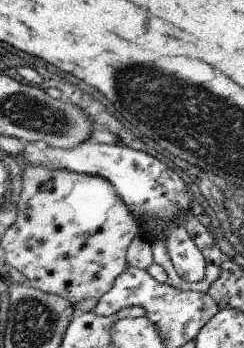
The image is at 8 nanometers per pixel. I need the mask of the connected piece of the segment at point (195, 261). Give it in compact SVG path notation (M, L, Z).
M184 227L167 228L165 244L174 270L181 279L197 283L205 277L206 261L200 246L189 237Z

